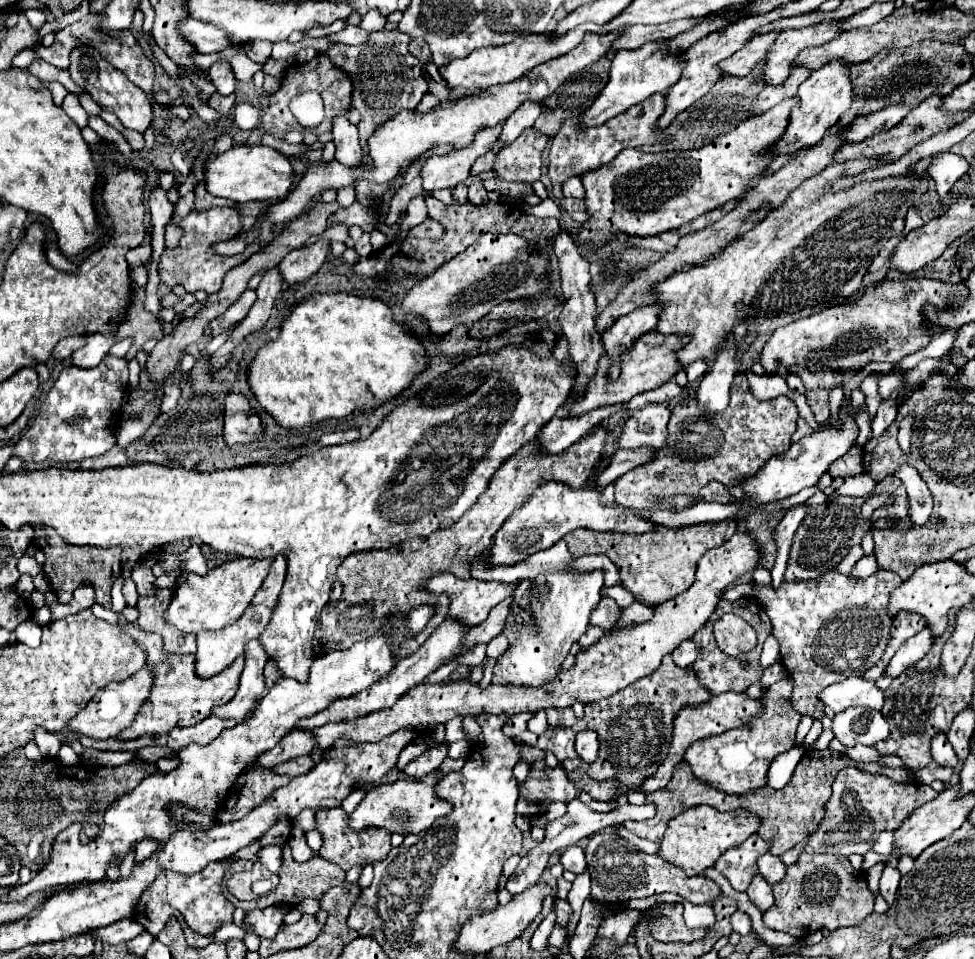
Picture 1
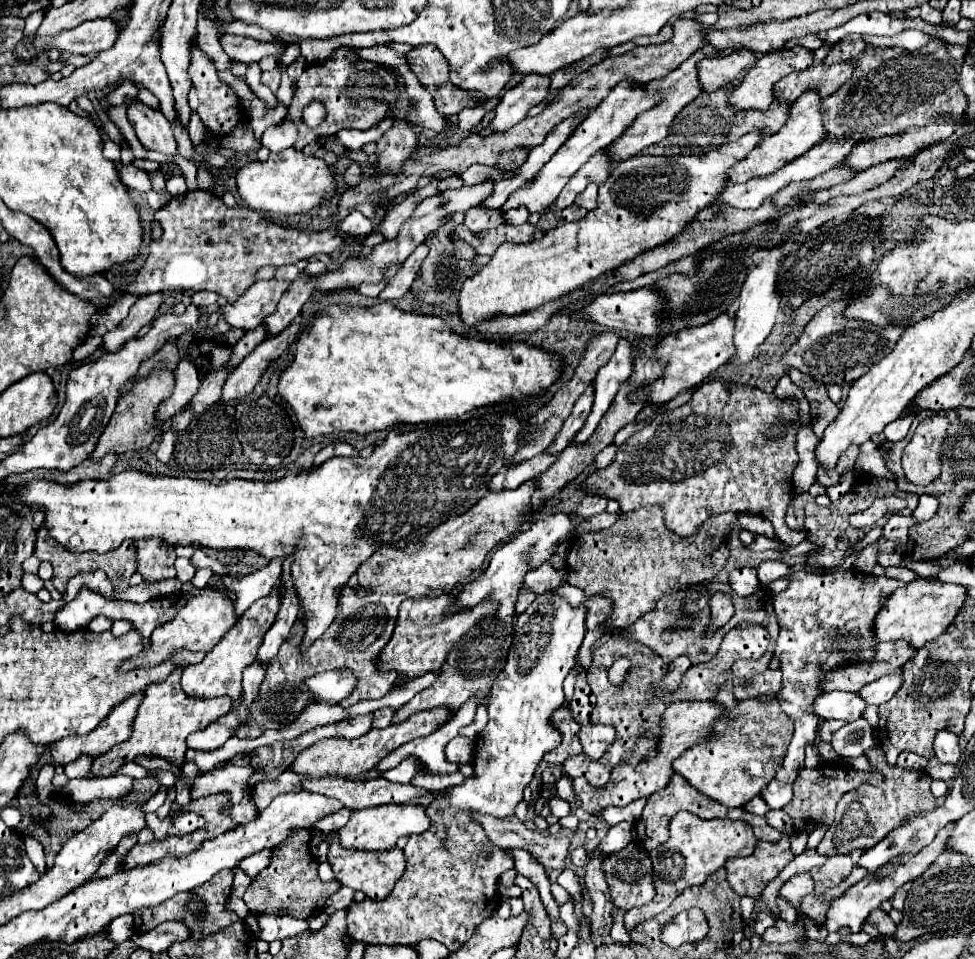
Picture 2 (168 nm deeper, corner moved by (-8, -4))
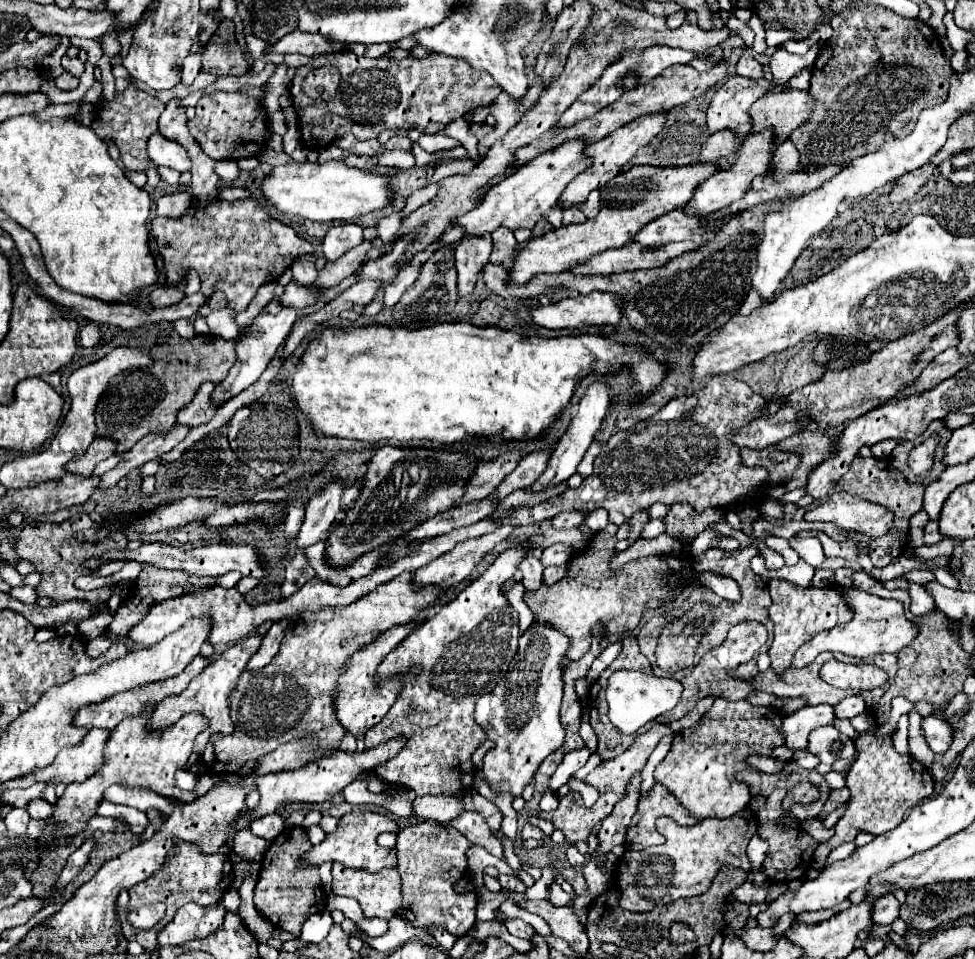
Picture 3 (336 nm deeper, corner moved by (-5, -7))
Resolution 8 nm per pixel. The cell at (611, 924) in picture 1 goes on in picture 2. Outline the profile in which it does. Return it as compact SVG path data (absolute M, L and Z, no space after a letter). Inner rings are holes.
M678 812L670 822L670 840L660 844L656 850L650 850L652 866L654 866L654 882L656 882L656 896L650 904L642 908L632 908L624 914L626 930L636 928L644 920L660 914L666 910L674 896L678 896L688 886L702 884L712 872L724 866L724 862L732 856L750 856L756 846L756 836L752 826L746 822L732 822L730 818L722 820L700 820L690 812Z

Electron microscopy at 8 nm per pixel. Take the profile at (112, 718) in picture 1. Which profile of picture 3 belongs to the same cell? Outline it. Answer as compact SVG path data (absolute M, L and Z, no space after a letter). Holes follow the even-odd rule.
M91 729L79 745L59 751L57 759L35 775L35 781L65 785L85 781L89 775L93 775L93 771L97 771L97 767L101 767L103 747L107 739L109 731Z

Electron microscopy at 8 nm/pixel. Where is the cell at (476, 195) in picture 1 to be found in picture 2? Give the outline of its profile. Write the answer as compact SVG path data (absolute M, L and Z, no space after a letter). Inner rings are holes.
M472 206L466 212L464 224L468 226L468 230L472 230L476 234L476 232L482 232L482 230L488 230L488 228L496 228L498 224L502 224L504 222L502 216L504 214L500 210L484 208L484 206Z

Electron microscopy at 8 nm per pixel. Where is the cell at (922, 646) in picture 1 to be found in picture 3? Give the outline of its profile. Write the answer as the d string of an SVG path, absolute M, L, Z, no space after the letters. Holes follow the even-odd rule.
M851 695L847 699L843 699L841 703L837 703L833 707L837 719L853 719L855 715L863 713L867 707L865 707L865 701L859 697L859 695Z

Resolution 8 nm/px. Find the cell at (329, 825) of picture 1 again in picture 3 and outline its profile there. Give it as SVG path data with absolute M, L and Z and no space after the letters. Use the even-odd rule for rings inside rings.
M333 863L333 885L331 885L335 895L343 895L343 897L351 897L355 899L365 917L379 917L389 921L393 915L397 915L397 909L401 907L401 877L397 873L397 869L383 869L381 873L373 875L367 871L355 871L355 869L347 869L341 863Z

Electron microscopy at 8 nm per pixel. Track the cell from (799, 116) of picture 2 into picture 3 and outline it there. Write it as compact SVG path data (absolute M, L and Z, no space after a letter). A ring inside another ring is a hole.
M765 129L761 133L755 133L755 135L747 135L745 137L745 143L741 143L741 147L739 147L737 161L729 169L725 169L721 173L715 173L705 183L701 183L697 187L697 191L693 193L693 199L689 203L685 203L685 207L681 211L685 211L685 215L705 217L705 215L709 215L713 211L719 211L719 209L727 207L729 203L741 199L749 191L753 177L767 175L767 167L769 167L771 157L773 157L771 141L773 141L773 133L769 129Z

